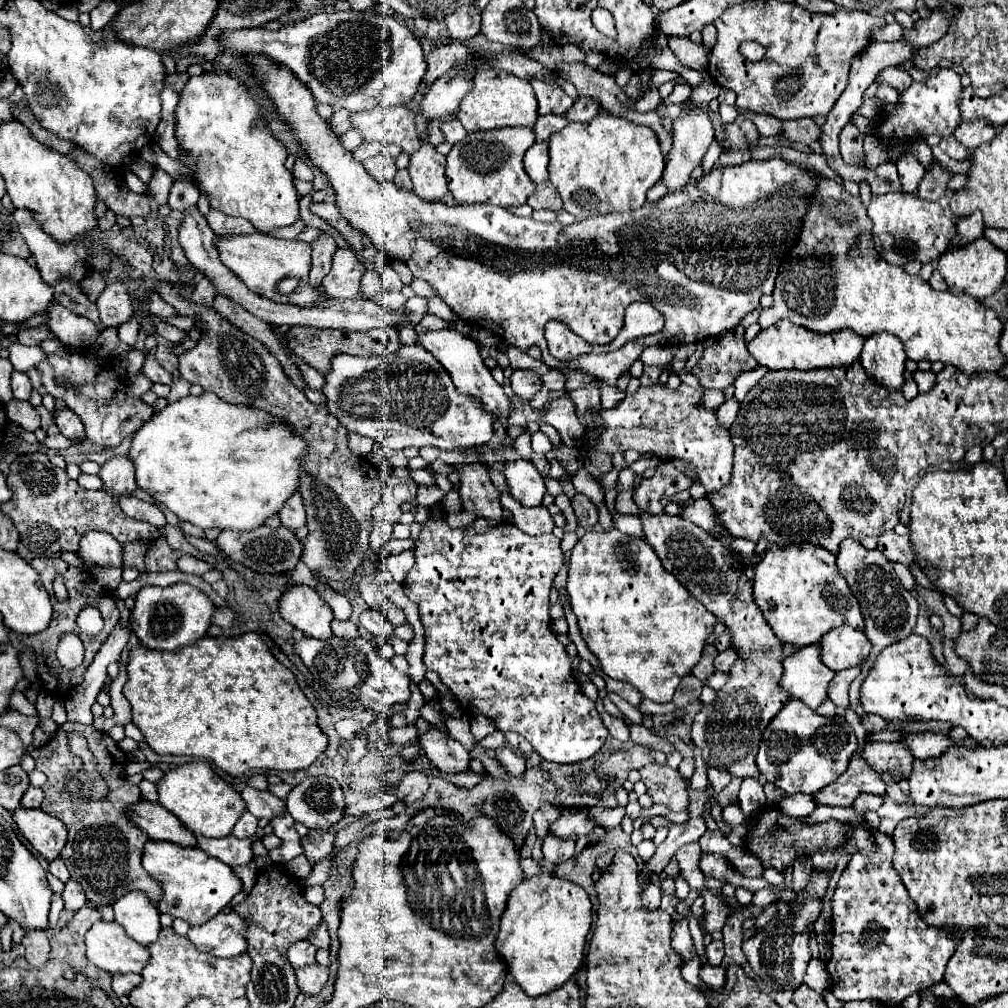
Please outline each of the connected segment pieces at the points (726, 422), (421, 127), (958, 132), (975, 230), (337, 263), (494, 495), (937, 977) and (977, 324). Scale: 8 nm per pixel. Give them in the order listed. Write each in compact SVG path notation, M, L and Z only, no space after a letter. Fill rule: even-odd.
M731 399L731 405L717 407L717 419L723 423L723 427L729 427L735 421L737 409L739 409L739 403L735 399Z
M421 111L415 113L417 133L421 139L421 147L409 159L409 175L413 181L413 191L427 199L427 201L441 201L447 193L447 179L445 179L445 155L437 153L435 145L425 141L429 121Z
M973 121L973 123L961 123L955 131L953 137L965 145L969 151L977 149L983 143L989 143L995 137L995 127L987 121Z
M975 211L969 217L959 217L957 219L957 235L951 239L951 245L961 245L961 243L969 243L977 237L983 235L983 215L981 211Z
M337 249L331 271L323 279L325 293L333 299L359 299L359 281L365 267L351 249Z
M425 446L419 449L419 455L431 464L436 459L441 459L447 465L461 467L461 503L463 511L501 521L501 505L499 505L499 491L489 479L487 469L479 463L479 455L469 455L467 451L453 451L445 453L434 446Z
M873 833L879 845L875 857L867 857L863 853L855 853L847 867L843 869L839 883L835 887L835 895L831 899L833 919L831 919L831 959L827 961L827 971L831 975L831 993L841 1001L855 999L873 999L883 1003L885 1007L899 1005L905 997L913 993L925 991L929 985L943 981L945 965L953 957L957 945L939 929L929 927L921 915L917 913L915 903L897 871L891 865L893 857L893 841L881 833Z
M815 173L815 187L797 243L779 267L773 289L775 303L759 317L763 329L789 319L817 333L853 329L869 337L885 331L903 341L909 359L943 361L965 373L997 371L1007 363L1007 357L997 349L1003 325L993 311L969 295L935 291L919 275L911 277L903 267L885 263L873 249L873 225L861 197L847 193L843 185L821 173ZM861 245L863 253L857 253Z

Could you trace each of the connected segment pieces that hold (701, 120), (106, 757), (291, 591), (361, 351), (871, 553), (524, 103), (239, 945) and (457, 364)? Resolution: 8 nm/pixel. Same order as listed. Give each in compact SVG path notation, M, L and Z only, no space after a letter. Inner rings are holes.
M681 113L673 121L673 147L665 157L663 183L669 193L681 191L713 141L713 125L705 113Z
M65 723L57 729L55 737L45 743L39 749L31 751L31 757L35 759L35 765L39 771L47 775L47 783L43 785L45 799L41 803L41 811L61 819L67 827L67 843L61 851L61 859L65 861L71 879L81 883L81 887L87 893L87 899L95 905L113 905L117 899L127 895L133 889L145 891L147 897L157 903L161 899L161 887L149 879L147 871L141 867L141 855L143 855L143 843L147 841L147 835L139 831L127 815L123 815L125 807L129 807L133 801L141 799L139 787L127 783L123 773L123 763L127 765L129 757L119 749L119 745L105 733L99 733L93 725L77 725L77 723ZM69 731L79 731L87 743L89 751L97 759L97 771L109 785L109 793L103 799L87 799L85 795L71 795L69 793L69 777L77 775L83 769L81 759L69 751Z
M289 585L279 599L281 617L297 627L303 635L315 639L329 639L333 611L309 585Z
M291 327L291 331L285 335L289 341L289 347L313 369L319 373L329 371L329 361L337 353L349 353L349 355L389 355L399 349L399 329L397 327L383 327L383 329L371 329L371 331L341 331L341 329L315 329L315 327Z
M845 539L839 547L837 553L837 567L839 573L845 577L845 581L849 583L849 589L853 591L853 595L857 597L859 605L861 605L861 613L865 619L865 635L869 637L869 641L873 643L873 651L869 655L869 659L861 665L861 675L859 675L850 685L849 690L849 707L845 710L844 719L851 725L858 743L863 743L866 739L866 729L861 725L861 720L855 712L856 707L860 704L860 688L865 680L867 671L873 667L877 655L889 647L891 643L897 643L899 639L905 639L913 633L915 627L915 619L917 619L917 609L919 603L917 599L901 585L899 577L895 575L893 563L885 559L885 555L877 549L867 549L863 547L857 539Z
M477 71L475 73L475 87L473 91L461 101L457 119L461 125L473 133L473 131L487 131L487 129L499 129L499 127L533 127L537 121L537 99L533 95L533 87L525 79L517 79L515 75L509 75L507 71Z
M225 909L221 915L209 919L209 923L191 927L187 937L199 951L215 957L235 957L247 951L247 927L249 923L245 923L245 919L231 909Z
M445 329L445 331L423 331L423 333L419 333L417 345L421 345L423 349L427 349L429 353L435 355L435 359L449 371L455 387L461 393L477 397L485 405L485 409L489 409L497 415L507 415L511 399L503 393L503 387L491 377L491 371L485 367L475 341L471 341L469 337L463 337L461 333L457 333L453 329Z

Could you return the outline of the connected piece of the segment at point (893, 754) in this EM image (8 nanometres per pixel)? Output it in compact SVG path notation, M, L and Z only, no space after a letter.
M869 743L865 747L865 759L881 777L897 783L907 779L913 767L913 755L901 743Z

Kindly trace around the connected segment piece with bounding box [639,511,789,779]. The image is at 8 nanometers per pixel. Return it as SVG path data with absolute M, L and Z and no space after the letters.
M641 511L639 519L643 523L645 539L661 559L663 567L675 575L719 621L727 625L727 631L733 635L733 643L743 657L731 667L729 681L717 691L715 701L703 705L695 715L691 739L703 753L707 767L727 771L733 777L757 779L759 769L755 757L761 733L789 699L789 695L779 687L779 677L783 673L781 641L763 619L759 607L753 603L751 577L739 577L729 567L731 561L727 559L727 549L721 545L721 541L679 515L651 515Z

